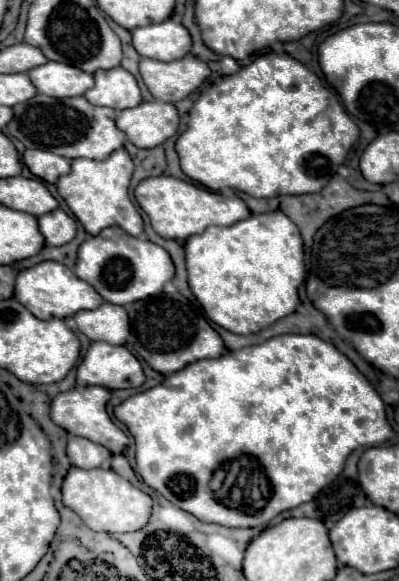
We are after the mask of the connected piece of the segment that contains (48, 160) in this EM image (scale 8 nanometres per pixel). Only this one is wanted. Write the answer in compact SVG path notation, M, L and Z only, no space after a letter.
M26 150L22 160L34 176L50 184L54 184L60 176L70 172L70 160L64 156L52 154L48 150Z

